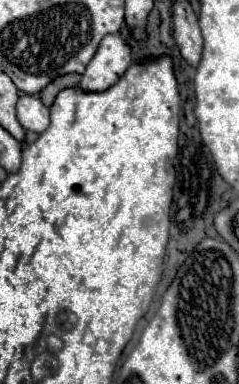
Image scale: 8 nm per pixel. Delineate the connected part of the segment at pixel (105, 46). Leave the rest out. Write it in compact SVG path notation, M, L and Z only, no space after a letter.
M107 34L93 60L89 62L79 88L87 92L103 92L111 84L115 84L123 72L133 64L131 46L121 34Z

